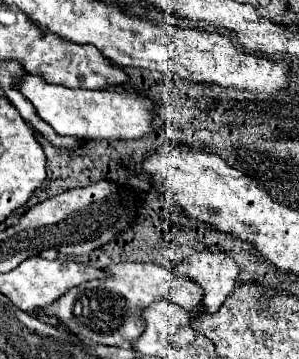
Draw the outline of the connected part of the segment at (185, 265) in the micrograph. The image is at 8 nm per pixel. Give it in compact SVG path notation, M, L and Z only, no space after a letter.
M197 250L175 270L193 278L205 290L205 312L217 312L239 280L239 264L225 250Z

